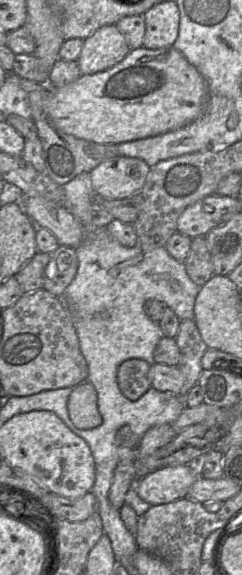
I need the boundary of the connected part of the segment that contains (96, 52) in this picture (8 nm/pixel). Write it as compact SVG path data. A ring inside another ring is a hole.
M105 25L83 40L76 60L82 75L90 75L112 68L121 62L131 48L115 25Z

